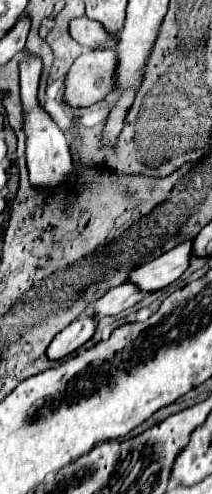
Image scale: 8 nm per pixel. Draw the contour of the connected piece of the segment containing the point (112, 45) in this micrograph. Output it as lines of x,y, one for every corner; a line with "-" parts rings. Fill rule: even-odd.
77,17
69,25
71,37
87,49
117,49
119,35
105,35
105,27
87,17

